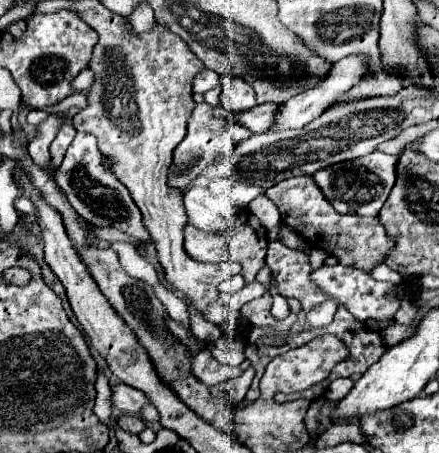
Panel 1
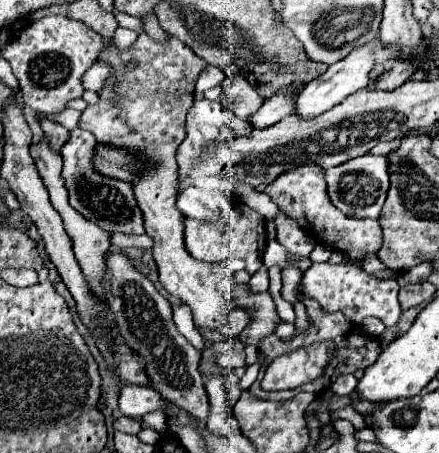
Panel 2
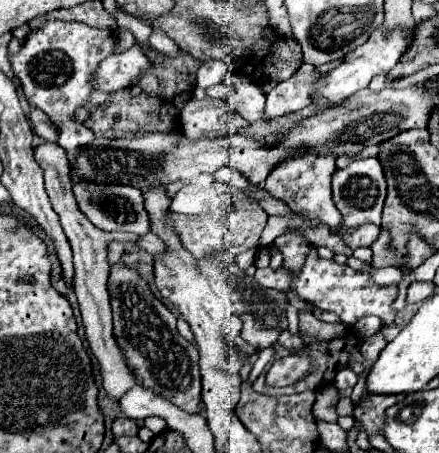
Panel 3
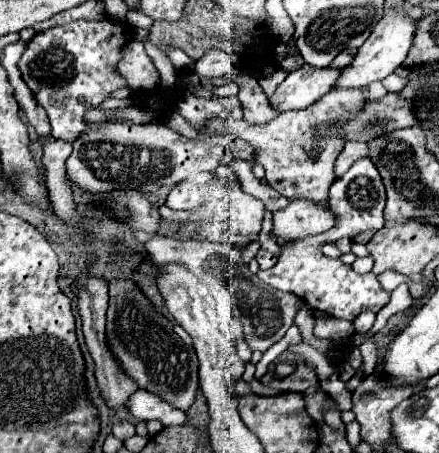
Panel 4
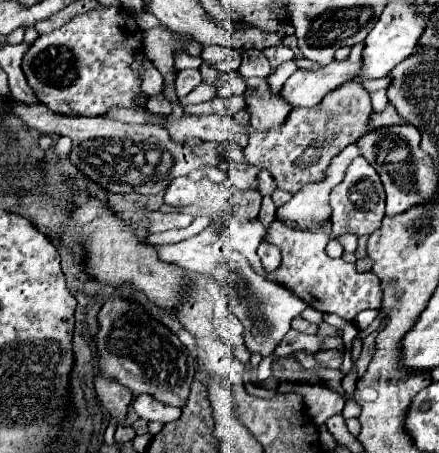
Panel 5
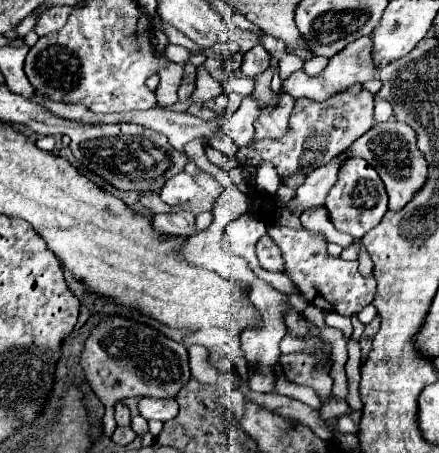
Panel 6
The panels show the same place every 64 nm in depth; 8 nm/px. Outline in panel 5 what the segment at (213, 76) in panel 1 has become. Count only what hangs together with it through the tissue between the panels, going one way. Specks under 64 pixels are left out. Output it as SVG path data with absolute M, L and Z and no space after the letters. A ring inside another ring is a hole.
M206 46L200 54L202 62L208 64L210 68L218 70L218 72L234 72L238 70L240 66L240 60L238 60L238 54L232 52L230 48L224 48L224 46Z

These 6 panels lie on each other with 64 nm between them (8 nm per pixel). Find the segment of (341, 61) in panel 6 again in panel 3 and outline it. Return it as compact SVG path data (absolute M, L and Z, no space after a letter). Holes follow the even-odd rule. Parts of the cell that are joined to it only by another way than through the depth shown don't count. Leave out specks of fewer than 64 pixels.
M302 64L292 78L276 84L274 90L268 94L262 120L272 122L274 118L298 112L308 106L312 88L316 86L316 80L320 76L322 74L318 74L312 64Z

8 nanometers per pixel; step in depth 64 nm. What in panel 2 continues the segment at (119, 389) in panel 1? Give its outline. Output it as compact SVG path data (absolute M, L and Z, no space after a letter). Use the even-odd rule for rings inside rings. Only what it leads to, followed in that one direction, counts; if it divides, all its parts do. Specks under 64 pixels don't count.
M126 384L126 386L120 388L118 406L120 406L120 412L124 416L136 418L136 420L140 420L146 412L164 410L164 402L160 400L156 390L140 388L140 386L134 386L134 384Z

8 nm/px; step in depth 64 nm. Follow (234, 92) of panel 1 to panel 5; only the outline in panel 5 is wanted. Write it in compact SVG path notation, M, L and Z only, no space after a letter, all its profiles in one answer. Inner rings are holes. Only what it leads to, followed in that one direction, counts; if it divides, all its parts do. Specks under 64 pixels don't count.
M242 78L246 82L246 108L250 112L250 126L256 130L268 130L274 126L280 126L290 108L280 100L280 96L274 96L266 84L266 78Z

